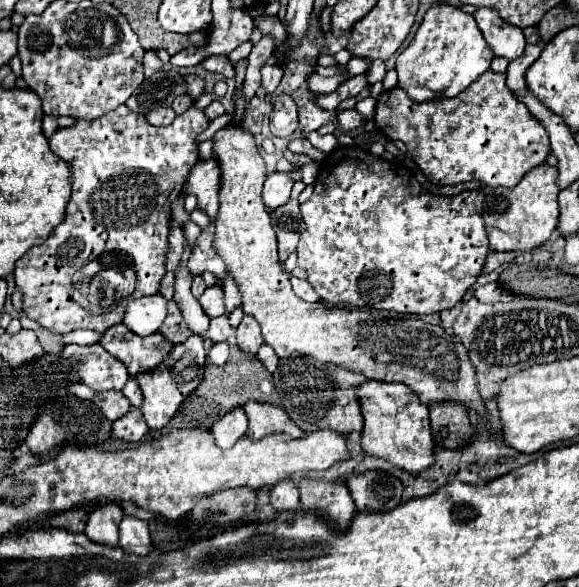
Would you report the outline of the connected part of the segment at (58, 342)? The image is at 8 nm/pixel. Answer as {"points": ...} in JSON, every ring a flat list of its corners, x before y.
{"points":[[20,308,18,312,20,312,20,322,22,322,22,328,30,328,30,330,34,330,34,332,36,332,36,336,38,336,38,342,42,344,42,348,44,348,48,354,58,354,58,352,62,352,62,348,64,348,62,334,50,332,50,330,46,330,46,328,42,328,40,324,32,322,30,318,26,318,26,316,22,314,22,308]]}

